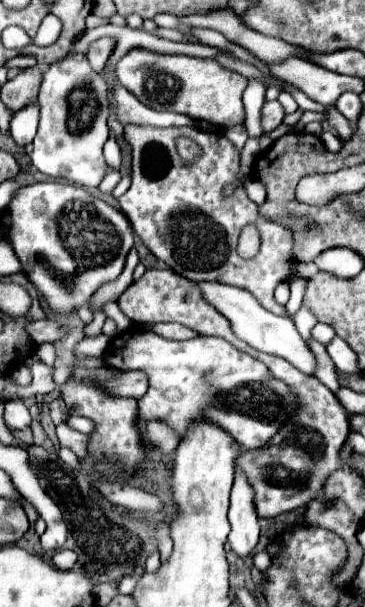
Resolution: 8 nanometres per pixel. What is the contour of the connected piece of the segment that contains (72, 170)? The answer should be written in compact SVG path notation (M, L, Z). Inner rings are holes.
M68 54L50 64L38 94L40 124L30 154L32 164L46 176L64 178L78 186L98 188L106 176L102 146L108 140L108 84L96 74L86 54Z

